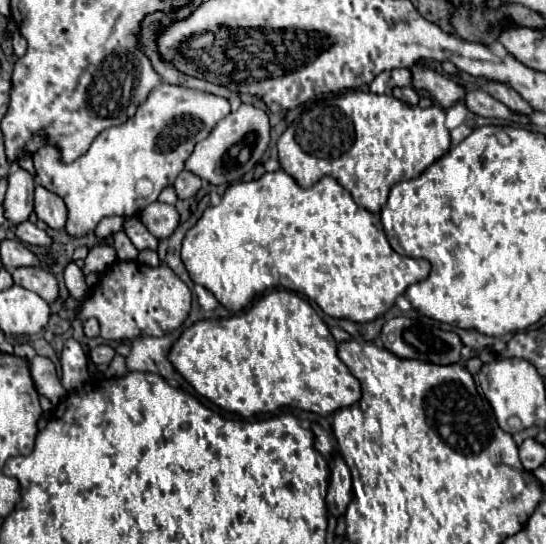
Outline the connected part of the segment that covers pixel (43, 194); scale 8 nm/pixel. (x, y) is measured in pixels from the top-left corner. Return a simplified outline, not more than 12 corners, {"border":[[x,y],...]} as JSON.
{"border":[[36,186],[34,212],[54,230],[68,220],[60,196]]}

